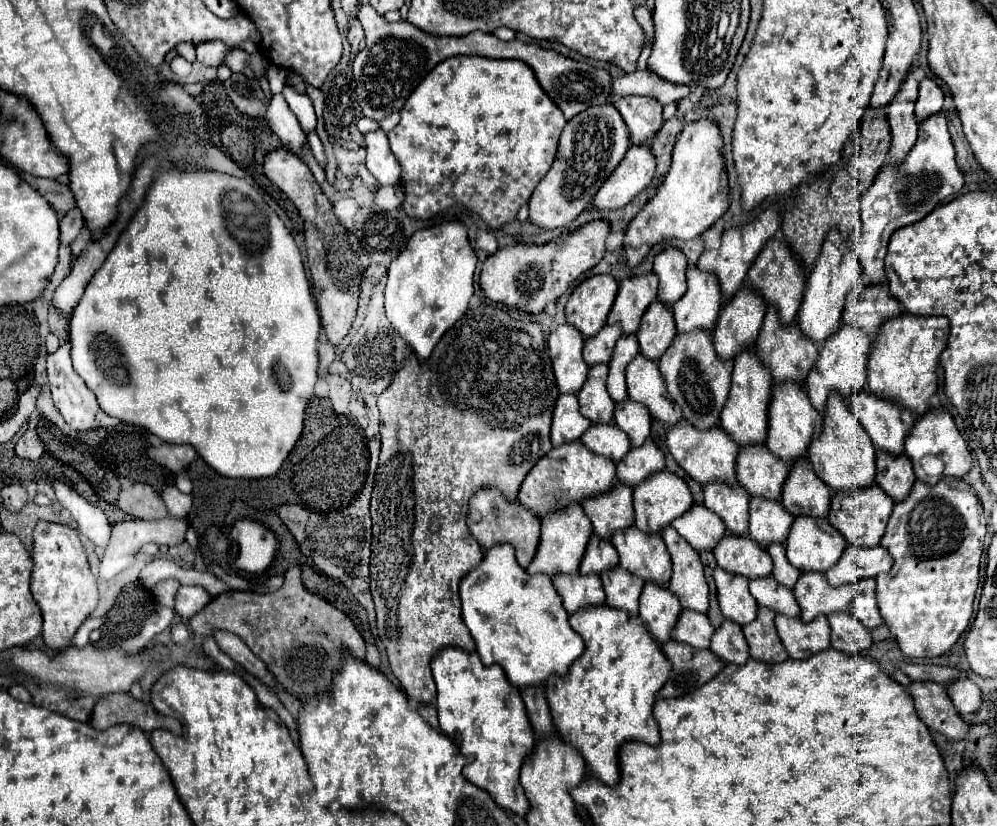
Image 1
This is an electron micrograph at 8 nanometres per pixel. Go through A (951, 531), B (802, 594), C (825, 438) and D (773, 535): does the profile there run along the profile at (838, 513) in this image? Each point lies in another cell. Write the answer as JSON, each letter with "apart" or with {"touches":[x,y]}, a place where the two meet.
{"A":{"touches":[886,523]},"B":"apart","C":{"touches":[853,490]},"D":"apart"}

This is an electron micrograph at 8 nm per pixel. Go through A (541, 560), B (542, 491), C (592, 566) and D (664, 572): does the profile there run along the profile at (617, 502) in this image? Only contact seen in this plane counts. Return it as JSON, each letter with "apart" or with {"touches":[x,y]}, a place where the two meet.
{"A":{"touches":[587,516]},"B":{"touches":[600,494]},"C":{"touches":[600,537]},"D":{"touches":[620,528]}}

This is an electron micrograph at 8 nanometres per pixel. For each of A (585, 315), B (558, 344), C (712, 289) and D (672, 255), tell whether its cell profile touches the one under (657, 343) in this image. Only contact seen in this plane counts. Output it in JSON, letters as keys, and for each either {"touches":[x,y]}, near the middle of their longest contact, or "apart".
{"A":"apart","B":"apart","C":{"touches":[674,319]},"D":{"touches":[664,303]}}

